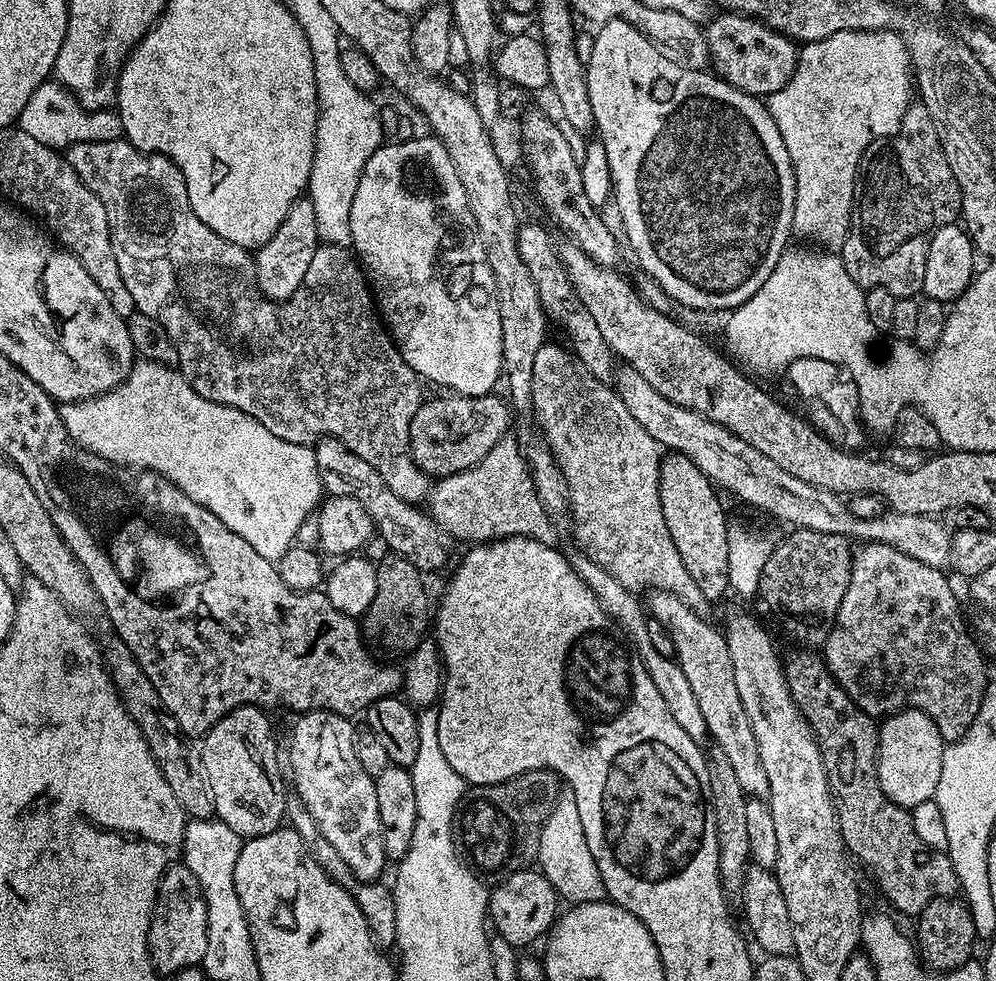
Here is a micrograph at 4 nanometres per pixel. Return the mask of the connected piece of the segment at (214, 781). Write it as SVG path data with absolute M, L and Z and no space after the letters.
M247 704L241 708L235 708L230 710L230 714L226 714L222 717L217 724L214 725L211 730L202 737L202 743L204 744L198 752L198 759L204 764L204 773L208 779L208 790L212 793L212 801L216 807L215 815L226 826L230 826L230 830L234 830L241 838L251 838L254 836L265 836L270 834L276 828L281 827L285 823L286 813L284 810L284 802L286 799L286 791L284 792L284 784L286 788L286 780L280 777L280 760L276 757L276 740L272 737L272 724L268 721L269 713L263 708L258 708L254 704Z

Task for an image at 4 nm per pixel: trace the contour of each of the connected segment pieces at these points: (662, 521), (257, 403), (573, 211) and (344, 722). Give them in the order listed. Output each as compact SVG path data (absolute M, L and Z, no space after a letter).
M545 342L542 350L538 350L538 355L534 358L531 415L533 417L536 416L537 426L544 431L544 436L542 436L543 443L548 445L549 450L556 457L560 473L564 475L564 482L567 485L566 500L570 505L570 512L572 508L572 536L580 543L579 551L583 555L592 557L596 563L601 564L611 576L618 578L618 582L622 582L622 586L631 590L648 588L647 590L669 592L678 598L682 598L682 602L686 602L686 606L690 606L690 610L694 610L702 617L707 617L709 615L708 608L710 608L710 602L706 598L706 594L702 594L702 590L698 590L698 585L694 582L694 578L690 578L690 573L687 572L685 564L682 563L682 558L678 558L678 549L674 546L674 538L670 538L670 530L666 530L666 518L662 518L662 502L660 501L660 491L658 490L660 462L662 459L661 445L657 444L654 438L650 438L650 434L646 434L646 430L642 430L642 426L638 426L638 422L634 422L634 414L630 414L630 410L626 410L622 398L616 395L615 391L608 384L603 380L594 378L594 374L590 374L590 370L586 370L583 362L565 347L563 343L560 344Z
M121 138L116 141L83 141L67 149L66 159L78 174L78 178L82 178L85 186L100 199L102 206L106 206L108 225L112 235L112 250L118 258L118 270L122 270L122 282L126 282L126 290L130 290L130 298L134 298L136 311L157 320L174 342L180 355L178 371L180 375L188 379L192 389L210 402L228 404L231 408L250 414L250 418L262 422L262 426L266 426L270 434L278 434L278 438L286 442L312 446L317 440L322 440L326 436L338 438L350 450L354 450L358 458L370 462L370 466L374 466L374 470L382 474L386 486L390 486L390 490L394 490L394 494L398 494L398 498L402 498L407 504L419 505L427 497L430 477L412 461L412 453L408 451L410 422L422 403L422 395L420 396L422 380L396 349L395 340L392 339L383 319L378 315L370 285L355 255L348 248L321 243L314 254L314 262L310 262L310 270L306 270L306 278L302 286L298 286L296 293L288 300L267 300L253 283L254 260L249 249L214 234L214 230L210 230L210 226L206 226L206 222L202 222L202 218L194 214L190 206L184 175L180 172L179 166L167 156L145 154Z
M532 152L532 156L526 160L526 167L532 171L532 180L536 183L536 196L540 204L552 215L552 220L565 232L571 243L577 244L585 254L594 258L603 268L615 269L620 260L620 248L616 245L616 236L608 229L606 221L600 217L601 209L591 204L586 198L585 187L582 186L582 170L578 160L568 160L568 152Z
M305 712L299 717L300 720L296 724L296 729L292 732L292 745L288 748L288 760L292 763L292 780L290 776L290 784L294 787L294 794L306 806L306 810L310 812L310 818L314 818L314 822L318 826L318 830L322 830L322 834L334 846L334 850L338 850L338 855L346 861L346 866L350 866L350 870L354 870L354 874L359 880L380 880L383 877L386 861L384 851L382 850L382 826L378 822L378 794L376 793L376 782L373 777L366 774L366 770L362 770L362 766L358 766L358 758L354 758L354 742L352 741L352 729L354 727L351 719L338 715L337 712Z

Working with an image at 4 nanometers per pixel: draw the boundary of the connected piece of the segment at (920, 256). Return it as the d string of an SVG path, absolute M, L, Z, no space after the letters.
M913 102L902 118L900 129L887 139L873 142L860 160L852 199L852 224L842 249L846 274L850 274L862 289L882 286L897 298L915 297L924 286L926 254L930 254L932 236L942 226L957 223L961 216L960 187L946 154L940 149L938 130L933 126L924 103Z

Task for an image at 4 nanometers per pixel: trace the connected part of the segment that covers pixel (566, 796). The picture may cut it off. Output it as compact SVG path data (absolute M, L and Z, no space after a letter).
M570 790L561 791L552 813L544 823L544 829L539 836L537 863L539 871L552 883L561 901L568 900L567 903L573 905L605 899L602 874L598 874L598 862L594 862L590 846L586 846L586 830L582 830L578 802Z

